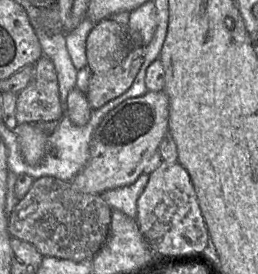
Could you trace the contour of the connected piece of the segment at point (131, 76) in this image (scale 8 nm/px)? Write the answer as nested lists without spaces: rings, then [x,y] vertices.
[[[145,47],[132,48],[121,65],[107,74],[92,74],[85,94],[92,110],[125,93],[136,79],[145,57]]]

